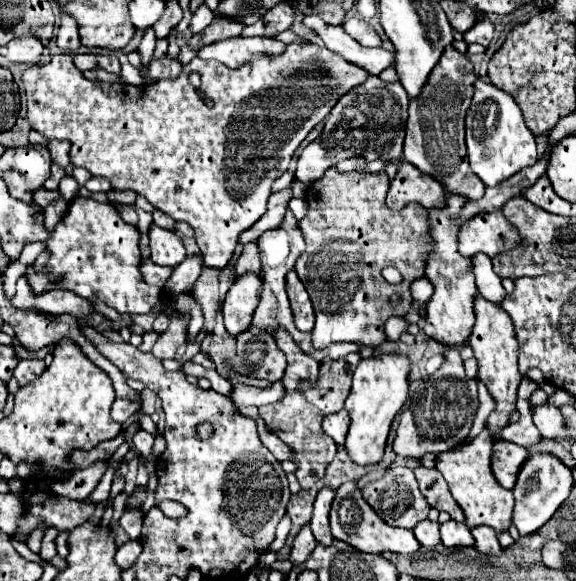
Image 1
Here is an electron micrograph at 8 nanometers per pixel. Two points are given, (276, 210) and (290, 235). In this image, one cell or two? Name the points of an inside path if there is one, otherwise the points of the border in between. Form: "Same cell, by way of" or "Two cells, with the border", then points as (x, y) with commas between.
Two cells, with the border (257, 242), (261, 238), (261, 235), (265, 234), (265, 231), (277, 230), (277, 227), (281, 226), (286, 210), (288, 208)

